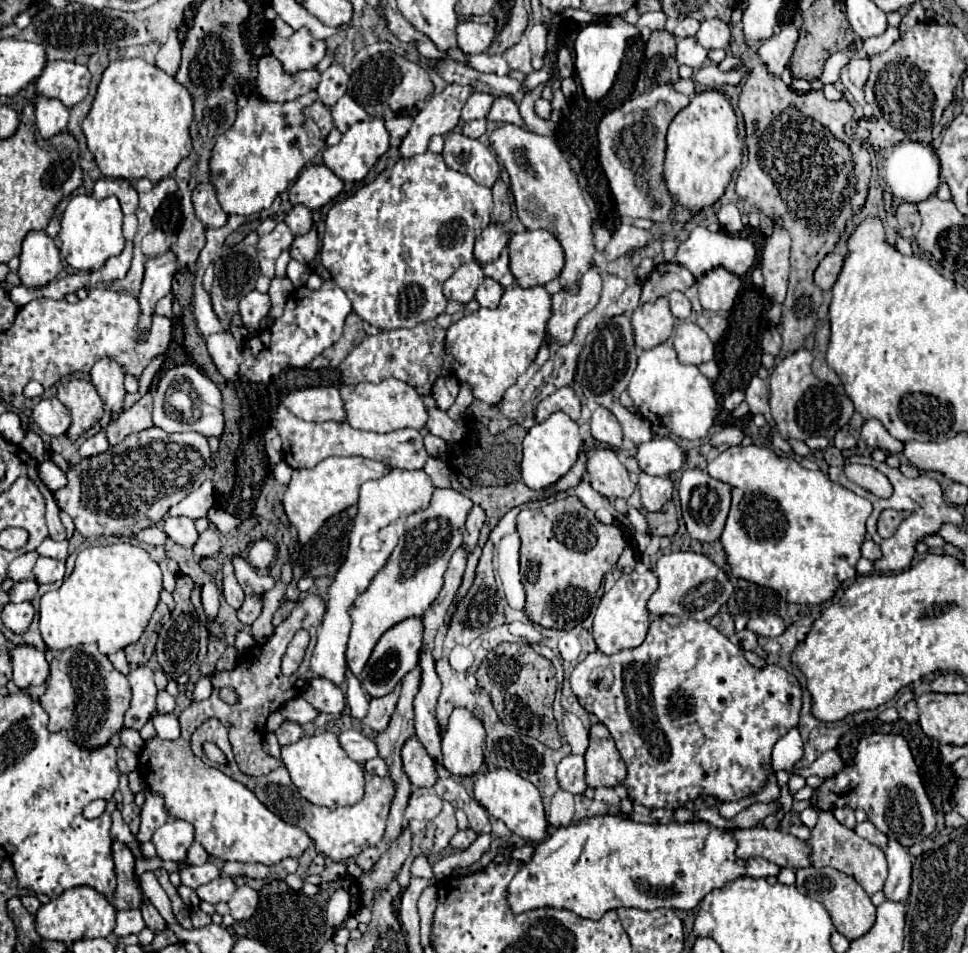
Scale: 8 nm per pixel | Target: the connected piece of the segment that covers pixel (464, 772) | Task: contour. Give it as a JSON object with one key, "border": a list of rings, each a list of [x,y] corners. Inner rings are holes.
{"border":[[[455,708],[441,736],[443,764],[459,778],[477,774],[485,760],[485,728],[465,708]]]}

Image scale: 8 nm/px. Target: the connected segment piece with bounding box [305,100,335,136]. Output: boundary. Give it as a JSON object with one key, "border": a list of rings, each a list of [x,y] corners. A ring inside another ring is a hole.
{"border":[[[317,100],[315,104],[311,104],[309,108],[305,108],[305,116],[311,116],[311,118],[315,120],[315,124],[321,128],[321,134],[323,134],[323,136],[327,136],[327,134],[335,128],[331,110],[329,110],[325,104],[321,104],[319,100]]]}

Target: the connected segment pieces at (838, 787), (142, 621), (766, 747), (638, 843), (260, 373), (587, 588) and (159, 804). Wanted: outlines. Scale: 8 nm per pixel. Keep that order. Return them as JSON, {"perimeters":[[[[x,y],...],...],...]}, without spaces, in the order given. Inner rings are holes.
{"perimeters":[[[[874,733],[857,744],[851,766],[845,766],[835,778],[825,780],[811,800],[793,801],[792,810],[800,813],[812,806],[816,810],[833,810],[839,806],[863,808],[867,818],[887,836],[909,848],[935,830],[935,812],[925,794],[919,768],[903,736]]],[[[115,542],[85,548],[63,586],[41,596],[41,636],[51,650],[95,642],[103,654],[113,654],[139,640],[161,590],[161,568],[141,546]]],[[[659,616],[651,622],[647,638],[641,646],[637,648],[629,648],[629,650],[621,650],[617,654],[605,656],[603,652],[591,652],[583,662],[579,662],[571,674],[571,688],[575,692],[575,696],[579,698],[579,704],[595,714],[595,718],[599,722],[603,722],[615,744],[617,750],[621,752],[621,758],[627,764],[627,778],[621,782],[627,788],[629,798],[635,804],[643,804],[647,808],[667,808],[667,810],[675,810],[679,806],[685,806],[687,802],[697,800],[699,796],[715,796],[721,802],[733,802],[733,800],[741,800],[741,798],[749,798],[751,794],[761,792],[767,786],[767,766],[771,764],[771,750],[775,746],[775,742],[785,736],[791,728],[795,728],[799,724],[799,712],[801,712],[801,684],[799,680],[787,672],[785,668],[777,666],[777,664],[767,664],[765,668],[755,668],[751,666],[743,652],[739,650],[737,644],[733,644],[727,636],[723,636],[717,628],[713,628],[709,622],[697,622],[691,618],[679,618],[679,616]]],[[[593,816],[579,824],[569,824],[553,830],[547,840],[537,846],[535,856],[511,880],[507,900],[515,914],[551,906],[571,910],[581,918],[599,920],[607,910],[615,910],[621,906],[631,906],[639,910],[691,910],[705,898],[705,894],[709,894],[713,888],[721,888],[721,884],[727,884],[729,880],[737,880],[741,876],[767,878],[779,874],[781,868],[765,858],[751,858],[747,866],[739,866],[735,858],[735,846],[737,844],[729,830],[715,828],[703,820],[687,824],[641,824],[625,816]]],[[[323,280],[319,290],[309,290],[305,286],[297,288],[285,304],[285,314],[275,320],[273,326],[259,334],[263,352],[259,352],[255,360],[243,360],[241,376],[249,382],[269,382],[285,368],[307,366],[315,356],[319,356],[325,348],[341,338],[343,324],[349,312],[351,302],[347,294],[335,284],[335,280]]],[[[577,496],[555,500],[543,508],[523,508],[517,516],[521,536],[521,582],[527,592],[525,614],[543,628],[571,630],[591,610],[601,580],[617,564],[625,544],[615,524],[603,524]]],[[[147,790],[147,800],[145,800],[145,806],[141,810],[141,826],[139,826],[139,832],[137,832],[137,840],[143,844],[143,842],[149,842],[153,832],[163,826],[167,822],[167,810],[163,806],[163,800],[161,796],[153,796],[153,792]]]]}

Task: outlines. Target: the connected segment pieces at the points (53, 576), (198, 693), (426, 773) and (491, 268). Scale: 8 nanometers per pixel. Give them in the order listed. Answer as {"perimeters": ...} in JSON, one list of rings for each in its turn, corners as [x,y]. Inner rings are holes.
{"perimeters":[[[[41,556],[33,568],[35,580],[37,584],[51,584],[51,582],[59,582],[65,576],[65,562],[63,560],[53,560],[53,558],[45,558]]],[[[209,676],[201,678],[193,690],[193,700],[205,700],[211,696],[211,684],[209,684]]],[[[411,736],[401,750],[401,760],[403,760],[403,770],[409,776],[411,784],[417,788],[429,788],[437,780],[437,770],[435,770],[435,760],[427,754],[425,746]]],[[[507,248],[501,252],[501,256],[497,260],[493,260],[491,264],[487,264],[483,268],[483,271],[486,277],[497,280],[503,286],[509,286],[513,282],[513,274],[509,270],[509,254],[507,254]]]]}

